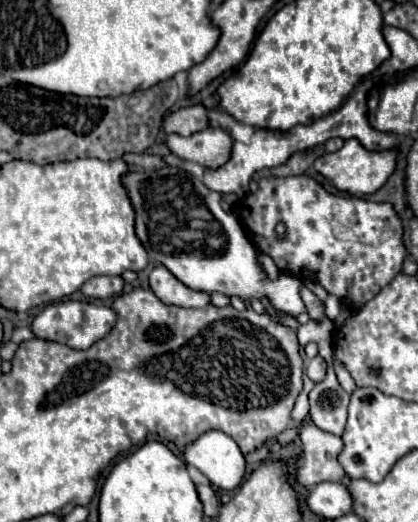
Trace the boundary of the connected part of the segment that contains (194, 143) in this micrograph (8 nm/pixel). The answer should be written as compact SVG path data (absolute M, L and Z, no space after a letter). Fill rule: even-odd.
M206 127L188 137L168 135L168 149L184 161L194 161L202 167L220 167L230 157L232 139L224 129Z

